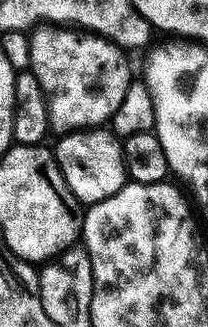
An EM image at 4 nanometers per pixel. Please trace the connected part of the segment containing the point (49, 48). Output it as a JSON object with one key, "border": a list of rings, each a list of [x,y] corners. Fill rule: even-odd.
{"border":[[[55,24],[40,25],[30,35],[30,40],[31,64],[29,68],[33,76],[37,76],[37,84],[41,84],[47,97],[51,130],[54,133],[57,132],[56,135],[62,136],[70,134],[72,130],[90,130],[110,123],[113,112],[117,112],[133,80],[131,66],[127,63],[128,55],[123,47],[107,38],[102,38],[100,34],[93,34],[78,28],[60,28]]]}

